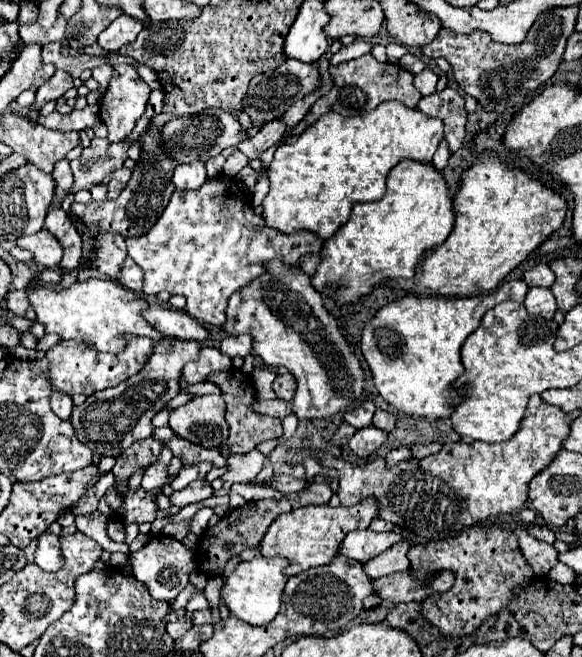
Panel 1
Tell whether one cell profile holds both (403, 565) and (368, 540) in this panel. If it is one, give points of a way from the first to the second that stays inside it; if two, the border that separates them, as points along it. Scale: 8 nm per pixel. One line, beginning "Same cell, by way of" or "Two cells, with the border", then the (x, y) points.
Two cells, with the border (363, 563), (380, 555), (389, 547), (395, 545), (395, 543), (400, 543), (404, 540)

